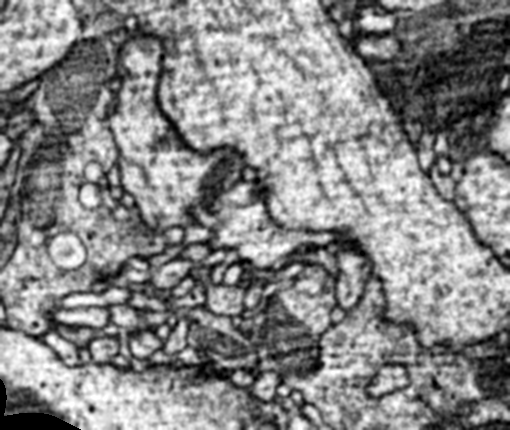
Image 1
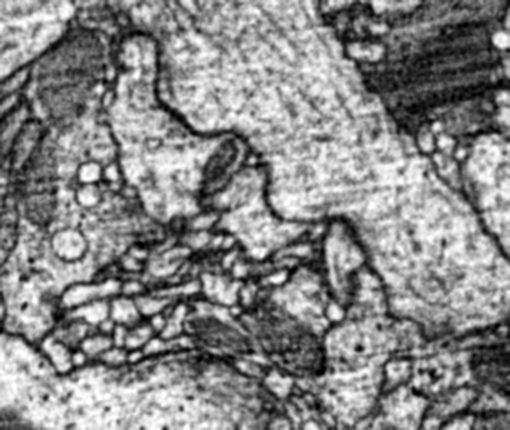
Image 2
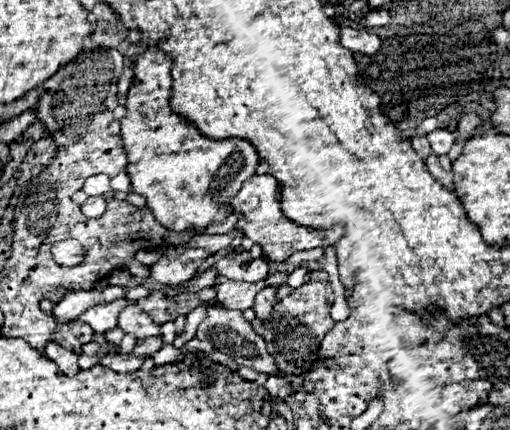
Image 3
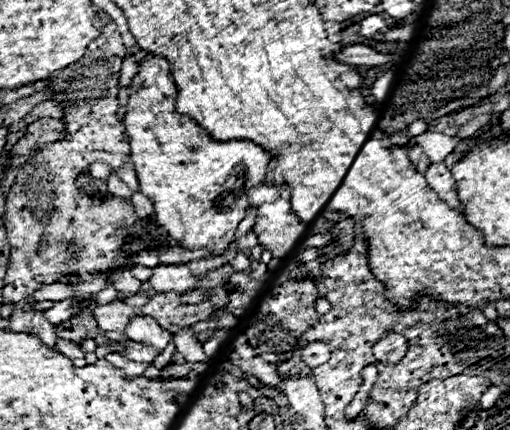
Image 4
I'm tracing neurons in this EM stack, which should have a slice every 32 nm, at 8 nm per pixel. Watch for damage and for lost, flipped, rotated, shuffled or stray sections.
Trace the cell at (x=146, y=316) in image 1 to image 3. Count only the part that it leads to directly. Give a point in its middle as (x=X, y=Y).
(x=159, y=307)

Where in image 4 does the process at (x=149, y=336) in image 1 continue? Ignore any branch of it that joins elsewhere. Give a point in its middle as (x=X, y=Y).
(x=136, y=352)

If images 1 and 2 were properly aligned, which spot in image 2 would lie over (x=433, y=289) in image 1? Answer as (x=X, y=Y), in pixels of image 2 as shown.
(x=437, y=287)

